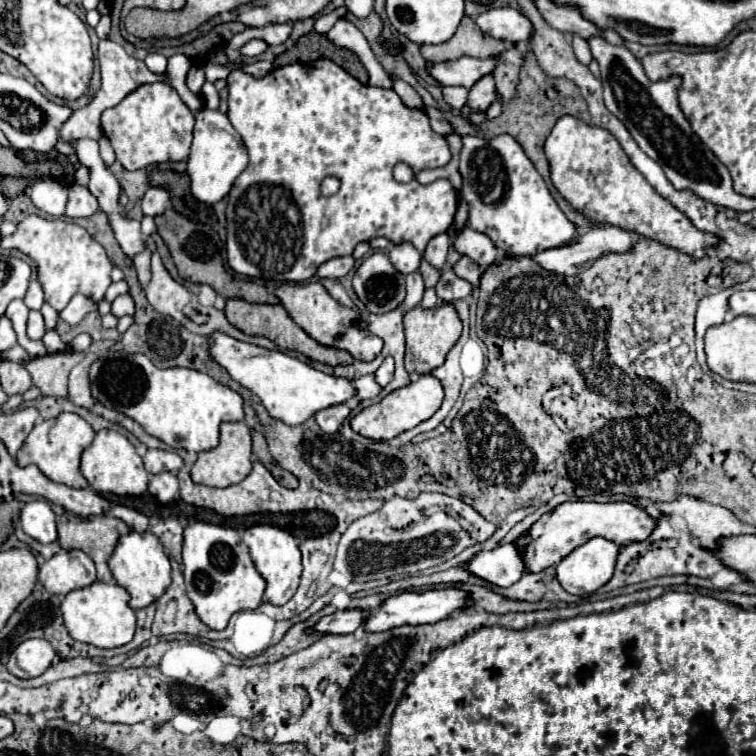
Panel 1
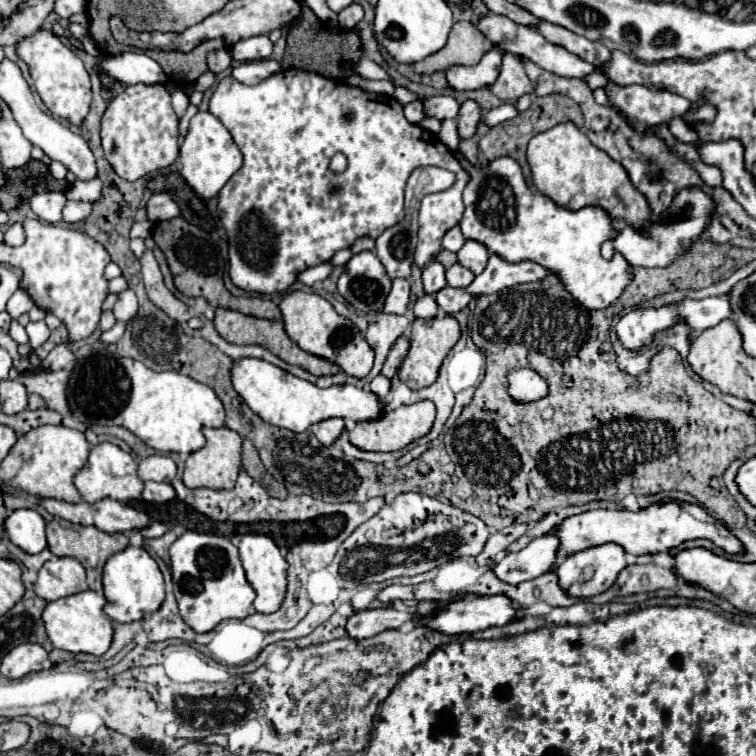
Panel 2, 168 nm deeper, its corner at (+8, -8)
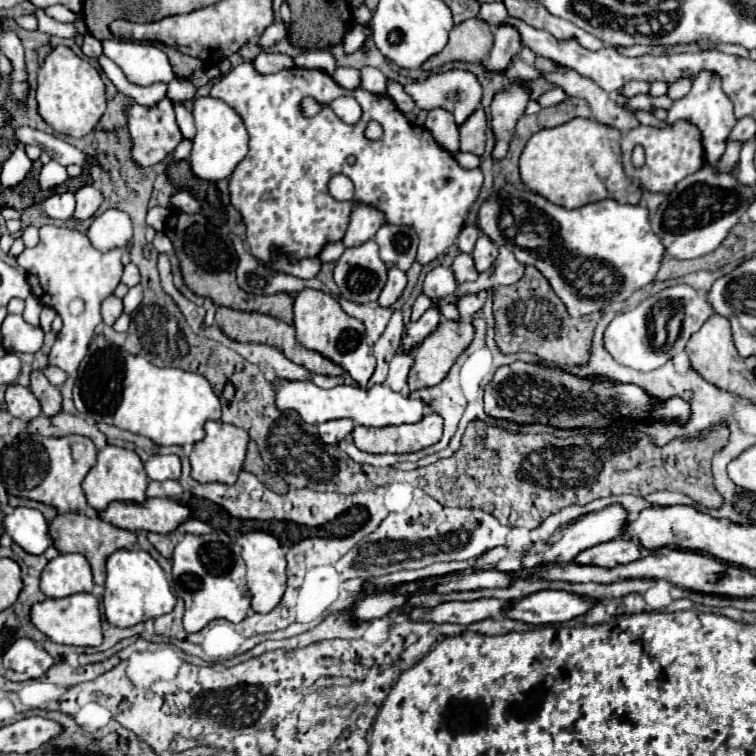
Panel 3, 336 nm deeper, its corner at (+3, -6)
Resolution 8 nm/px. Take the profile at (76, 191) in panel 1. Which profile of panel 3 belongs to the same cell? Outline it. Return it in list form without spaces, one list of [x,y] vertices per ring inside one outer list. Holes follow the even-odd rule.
[[[86,185],[76,191],[76,203],[74,219],[90,219],[102,205],[102,193],[94,185]]]

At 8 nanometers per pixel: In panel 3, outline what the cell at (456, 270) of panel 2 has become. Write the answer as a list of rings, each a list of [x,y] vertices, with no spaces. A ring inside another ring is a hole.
[[[460,253],[454,263],[452,263],[452,271],[456,275],[456,281],[458,283],[464,283],[464,281],[474,281],[478,277],[478,271],[474,267],[474,261],[468,253]]]

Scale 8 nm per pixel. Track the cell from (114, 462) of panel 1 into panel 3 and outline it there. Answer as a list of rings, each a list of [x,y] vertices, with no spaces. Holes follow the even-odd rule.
[[[106,445],[104,449],[98,451],[98,461],[82,481],[82,489],[86,493],[88,505],[96,511],[106,509],[110,501],[136,501],[142,503],[146,499],[146,487],[148,487],[148,477],[144,471],[144,465],[140,457],[124,447],[116,445]]]

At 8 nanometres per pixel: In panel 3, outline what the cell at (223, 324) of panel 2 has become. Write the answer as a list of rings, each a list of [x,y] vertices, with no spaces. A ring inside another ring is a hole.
[[[218,307],[216,311],[216,323],[218,327],[234,341],[240,341],[240,343],[266,343],[266,345],[272,345],[276,347],[278,351],[282,351],[290,361],[298,363],[298,365],[304,365],[310,373],[322,373],[322,375],[342,375],[342,367],[332,363],[330,359],[322,357],[320,353],[316,351],[310,351],[306,347],[302,347],[296,337],[294,337],[294,325],[288,325],[288,323],[282,323],[280,319],[274,319],[270,315],[262,315],[262,313],[246,313],[246,311],[236,311],[236,309],[228,309],[228,307]]]

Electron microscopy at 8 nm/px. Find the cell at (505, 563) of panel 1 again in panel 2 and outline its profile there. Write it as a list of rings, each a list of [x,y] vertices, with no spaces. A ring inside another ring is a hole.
[[[543,535],[533,539],[521,551],[513,551],[501,561],[497,561],[493,571],[505,583],[517,585],[521,581],[549,573],[557,563],[557,557],[559,557],[559,537]]]

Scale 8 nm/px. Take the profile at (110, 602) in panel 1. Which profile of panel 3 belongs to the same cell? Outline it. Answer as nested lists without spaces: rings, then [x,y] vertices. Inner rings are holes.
[[[76,593],[62,599],[46,599],[32,607],[32,623],[54,643],[98,647],[104,641],[100,601],[92,593]]]

